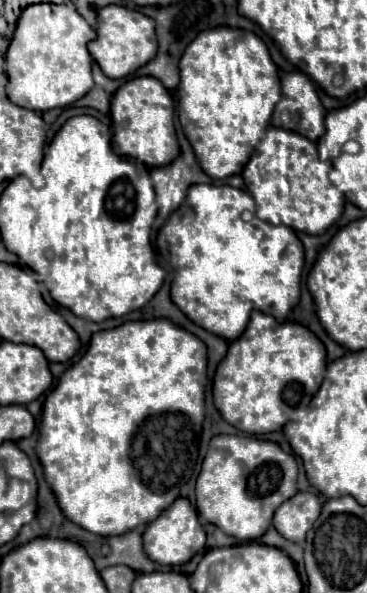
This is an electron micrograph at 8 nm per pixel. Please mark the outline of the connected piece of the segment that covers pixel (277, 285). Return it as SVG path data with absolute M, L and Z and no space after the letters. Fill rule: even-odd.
M209 184L191 186L187 200L167 218L155 242L163 260L175 268L171 284L173 302L197 326L225 338L227 342L243 334L251 310L261 310L283 322L287 312L299 302L299 282L303 270L303 244L297 238L299 230L287 227L283 224L273 226L255 218L255 200L245 190ZM243 212L253 214L249 222L243 220Z

